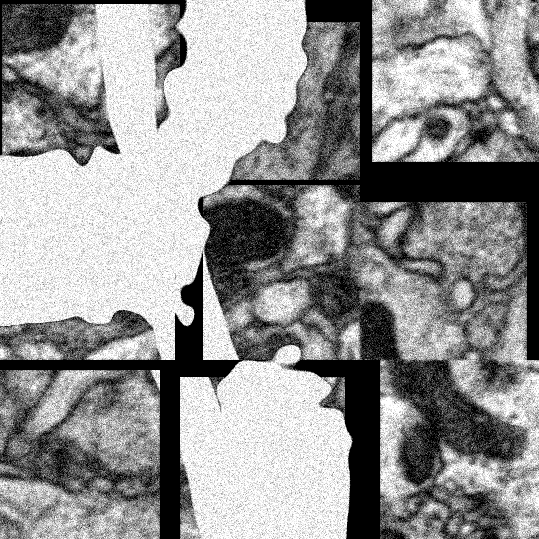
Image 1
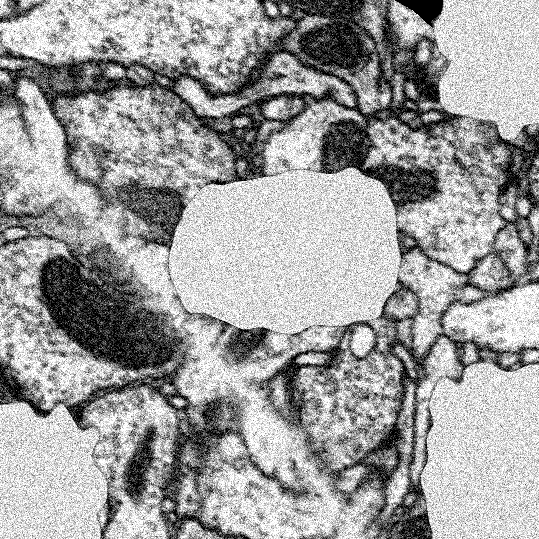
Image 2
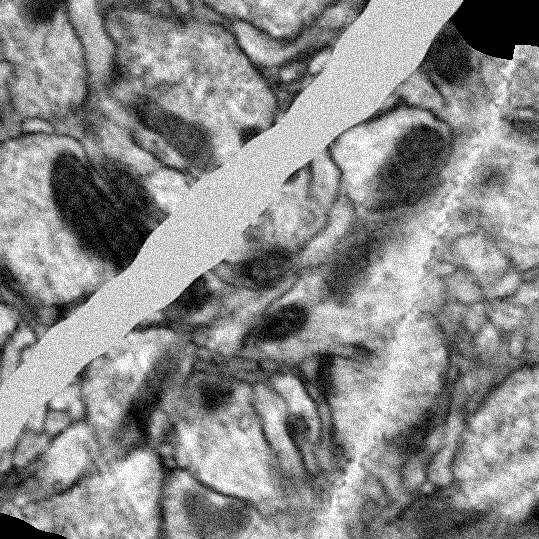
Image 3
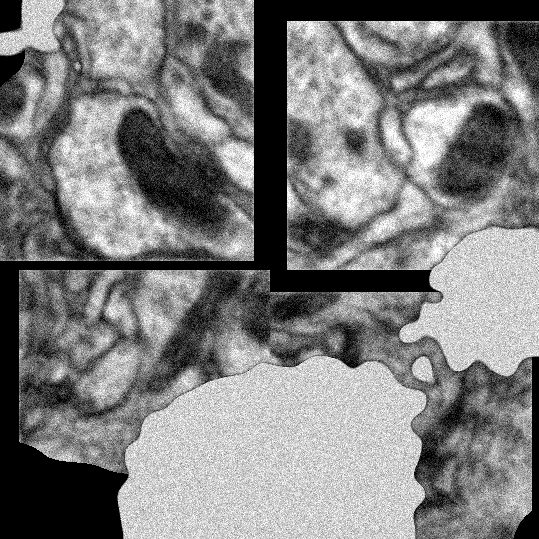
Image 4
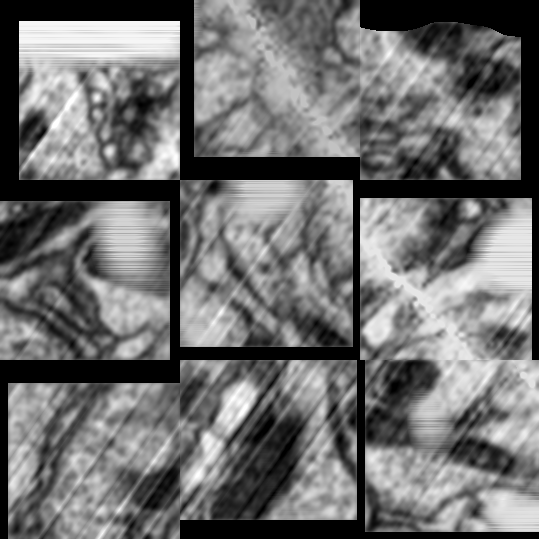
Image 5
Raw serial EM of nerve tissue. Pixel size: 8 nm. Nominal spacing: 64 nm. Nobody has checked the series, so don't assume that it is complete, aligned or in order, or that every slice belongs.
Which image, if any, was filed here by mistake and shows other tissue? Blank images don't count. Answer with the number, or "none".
none

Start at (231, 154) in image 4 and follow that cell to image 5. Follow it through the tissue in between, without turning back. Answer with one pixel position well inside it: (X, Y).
(236, 402)

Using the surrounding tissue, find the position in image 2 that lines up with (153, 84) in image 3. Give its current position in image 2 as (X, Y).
(103, 153)

